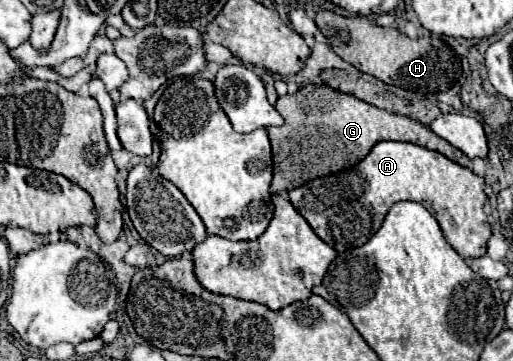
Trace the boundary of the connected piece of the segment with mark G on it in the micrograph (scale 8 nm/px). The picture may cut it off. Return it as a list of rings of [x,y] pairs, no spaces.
[[[304,85],[294,95],[278,97],[274,107],[286,119],[286,123],[282,127],[266,129],[272,141],[274,155],[272,191],[290,191],[316,177],[354,167],[370,153],[370,149],[378,141],[386,139],[408,141],[438,151],[450,161],[472,169],[472,161],[460,149],[454,149],[448,141],[442,141],[442,137],[430,133],[430,129],[420,121],[382,111],[374,105],[368,105],[366,101],[356,99],[354,95],[330,89],[328,85]]]

